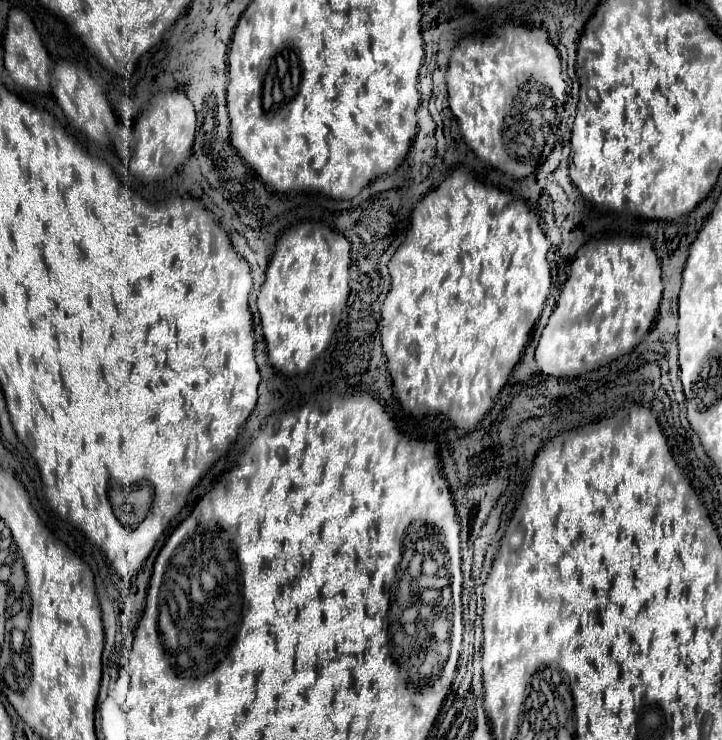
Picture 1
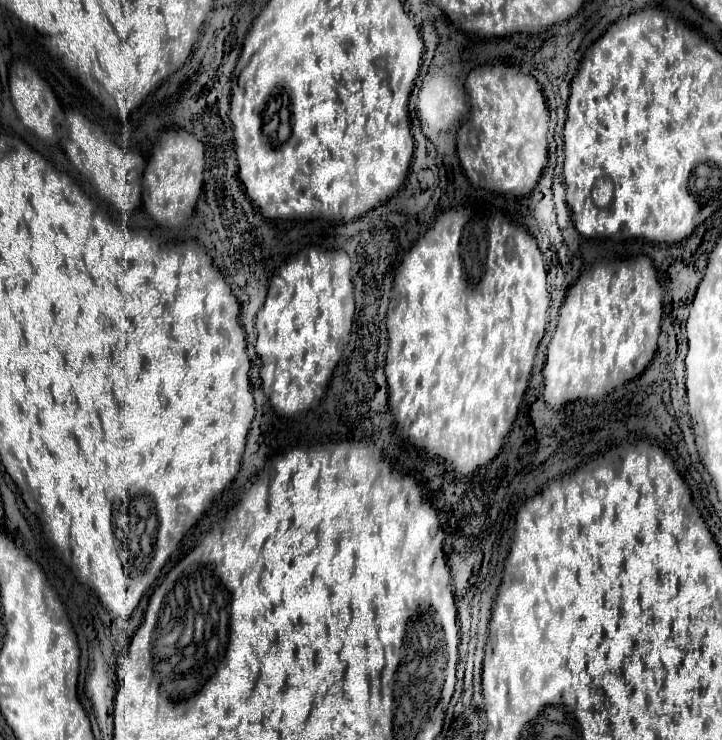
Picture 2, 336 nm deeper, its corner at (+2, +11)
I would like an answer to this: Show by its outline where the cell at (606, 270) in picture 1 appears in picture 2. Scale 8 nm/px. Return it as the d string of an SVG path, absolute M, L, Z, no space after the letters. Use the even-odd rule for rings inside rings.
M637 256L631 260L596 264L595 268L584 271L579 280L569 288L567 298L561 306L557 330L549 342L547 362L543 368L545 386L543 396L549 408L561 410L567 404L579 400L601 400L613 388L641 376L651 364L657 352L657 338L661 332L663 300L661 286L657 282L655 268L647 256Z

